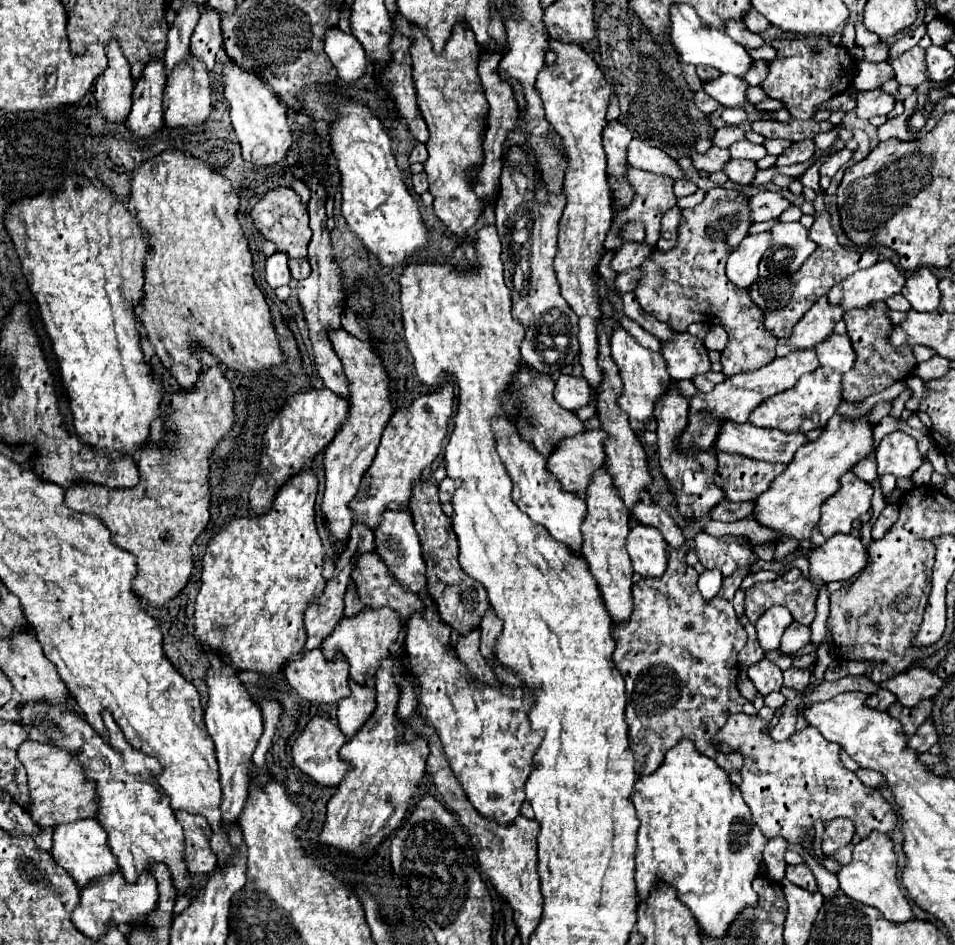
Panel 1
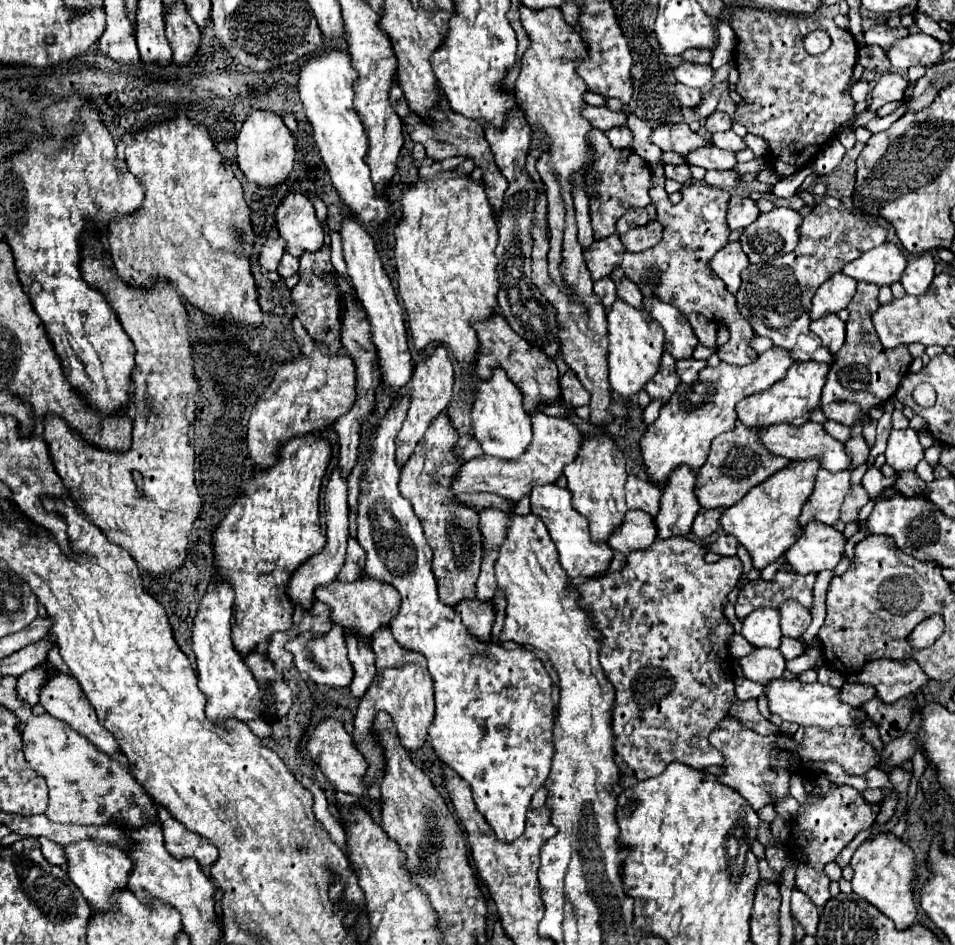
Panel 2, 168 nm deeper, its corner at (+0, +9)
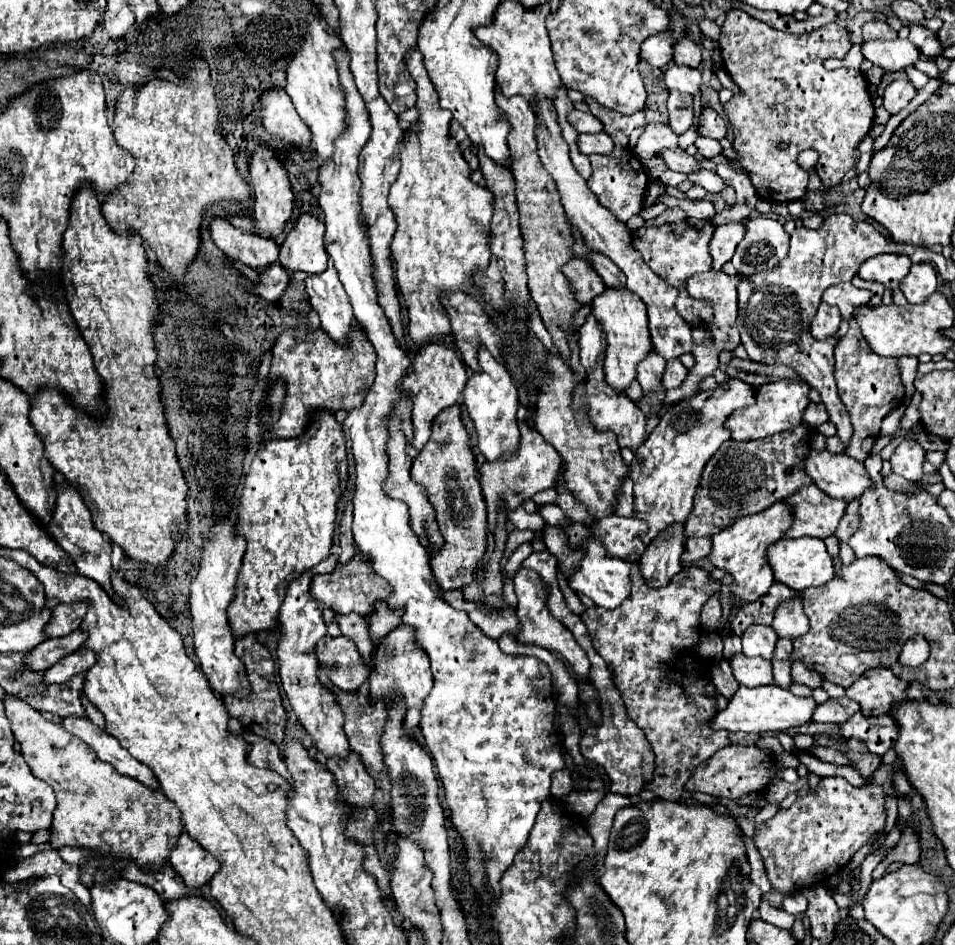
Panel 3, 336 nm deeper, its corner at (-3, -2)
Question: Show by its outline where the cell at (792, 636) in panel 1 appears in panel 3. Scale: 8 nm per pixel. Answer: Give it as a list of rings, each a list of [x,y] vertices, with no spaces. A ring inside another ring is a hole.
[[[789,599],[781,603],[775,611],[775,619],[771,625],[779,637],[785,639],[797,639],[809,631],[809,619],[803,611],[803,605],[799,599]]]

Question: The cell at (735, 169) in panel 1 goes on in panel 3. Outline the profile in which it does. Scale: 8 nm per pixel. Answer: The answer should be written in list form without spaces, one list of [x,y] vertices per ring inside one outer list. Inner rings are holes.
[[[667,149],[667,151],[663,151],[661,157],[665,159],[665,163],[669,165],[671,171],[679,171],[679,173],[691,175],[691,173],[695,173],[695,171],[701,169],[699,161],[697,161],[695,157],[691,157],[691,155],[689,155],[687,151],[683,151],[683,149],[671,149],[671,151]]]

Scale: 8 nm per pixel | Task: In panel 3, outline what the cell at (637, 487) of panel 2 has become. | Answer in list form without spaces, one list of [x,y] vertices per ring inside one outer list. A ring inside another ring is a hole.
[[[629,477],[623,481],[623,489],[619,493],[619,505],[615,509],[615,515],[633,517],[633,483]]]

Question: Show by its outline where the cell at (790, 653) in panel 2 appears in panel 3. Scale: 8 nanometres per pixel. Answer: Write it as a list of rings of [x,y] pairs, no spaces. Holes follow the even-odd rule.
[[[779,639],[777,647],[775,647],[775,657],[783,659],[783,661],[789,661],[791,653],[793,653],[793,643],[789,639]]]

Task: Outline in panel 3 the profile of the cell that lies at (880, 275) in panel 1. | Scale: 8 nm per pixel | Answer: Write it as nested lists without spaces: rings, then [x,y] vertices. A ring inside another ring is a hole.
[[[885,253],[879,257],[871,257],[861,265],[859,277],[865,281],[877,281],[885,289],[897,289],[899,283],[907,277],[907,271],[911,267],[911,259],[907,255],[897,253]]]

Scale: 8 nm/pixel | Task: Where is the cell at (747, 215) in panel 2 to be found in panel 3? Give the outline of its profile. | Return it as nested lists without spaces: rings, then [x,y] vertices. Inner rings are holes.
[[[747,219],[737,221],[737,223],[725,223],[725,225],[717,227],[717,231],[709,243],[711,255],[713,255],[713,269],[721,269],[721,265],[733,257],[735,247],[739,245],[739,241],[745,235],[745,223],[747,223]]]

